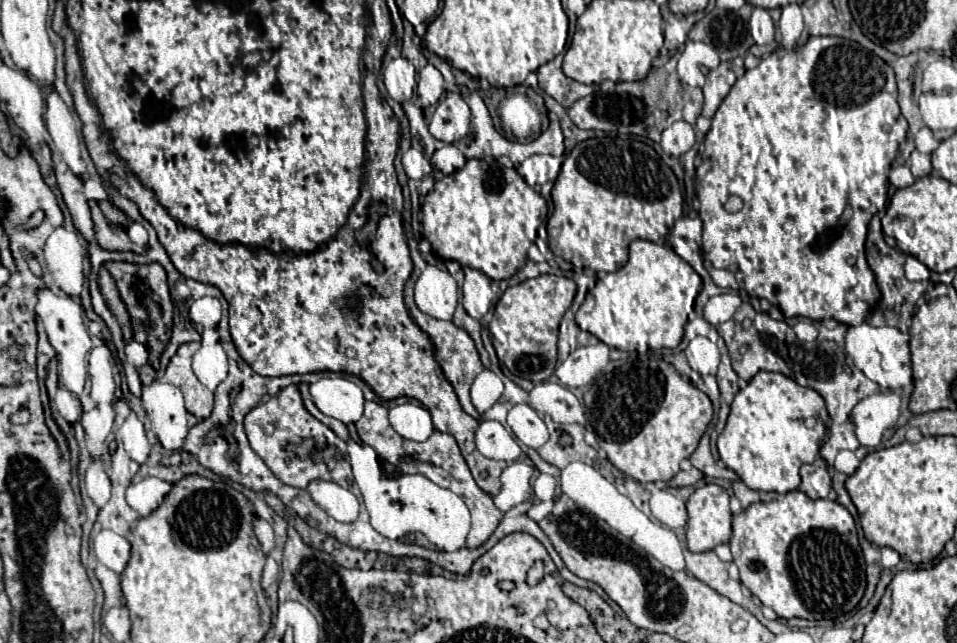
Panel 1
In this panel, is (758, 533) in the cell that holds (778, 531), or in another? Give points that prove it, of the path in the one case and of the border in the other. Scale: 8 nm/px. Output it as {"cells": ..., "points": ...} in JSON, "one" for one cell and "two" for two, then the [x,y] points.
{"cells":"one","points":[[770,523]]}

